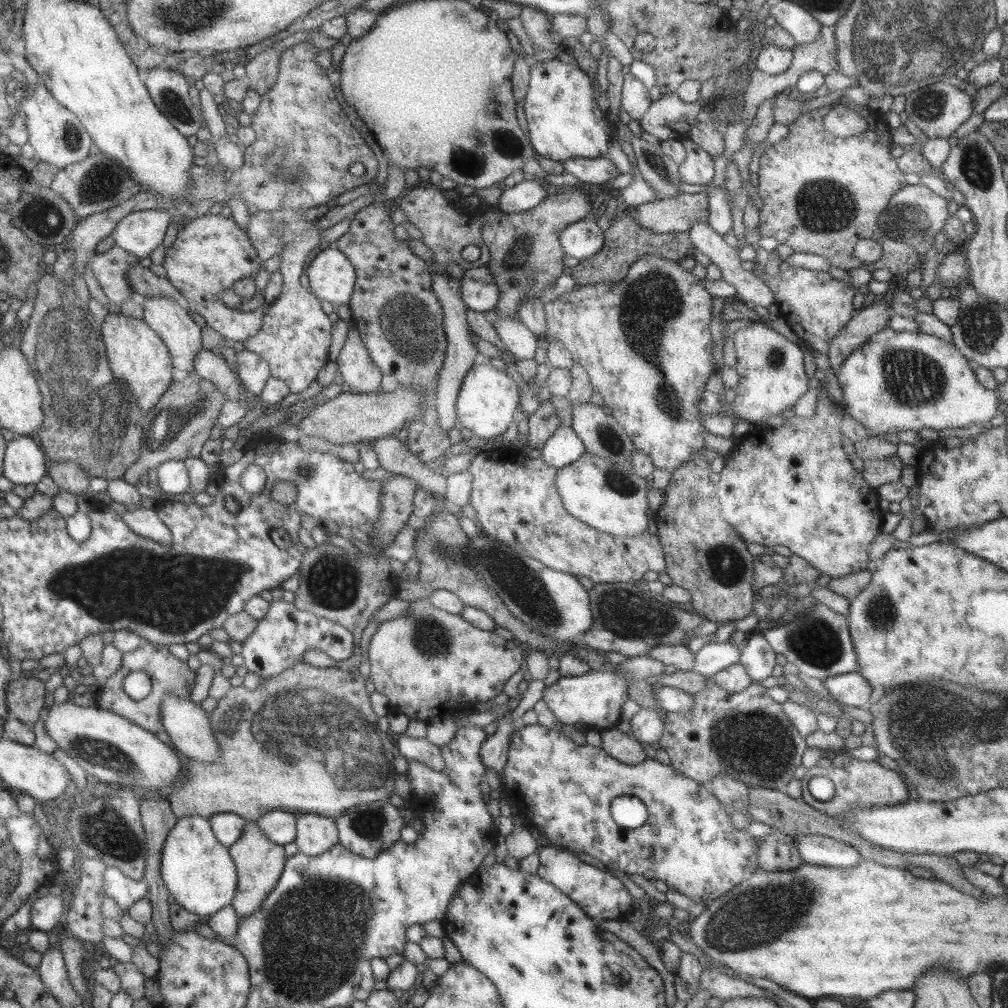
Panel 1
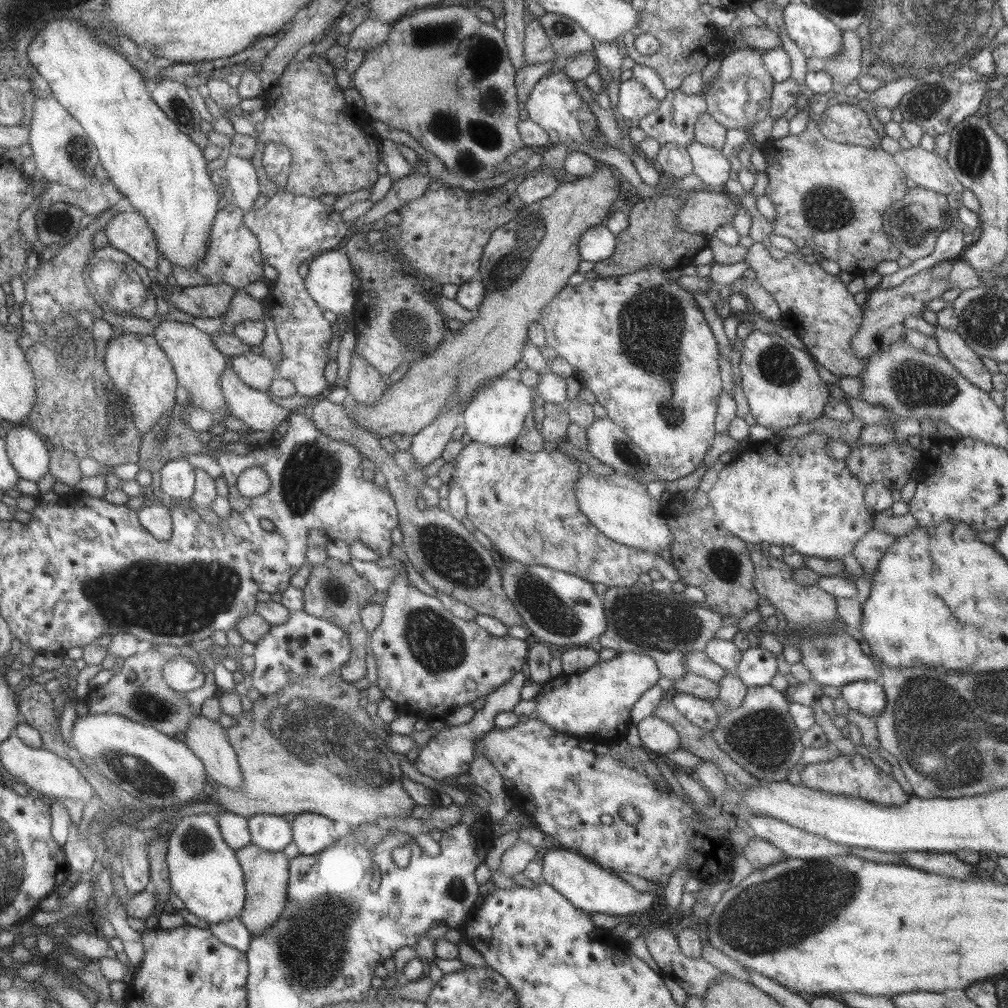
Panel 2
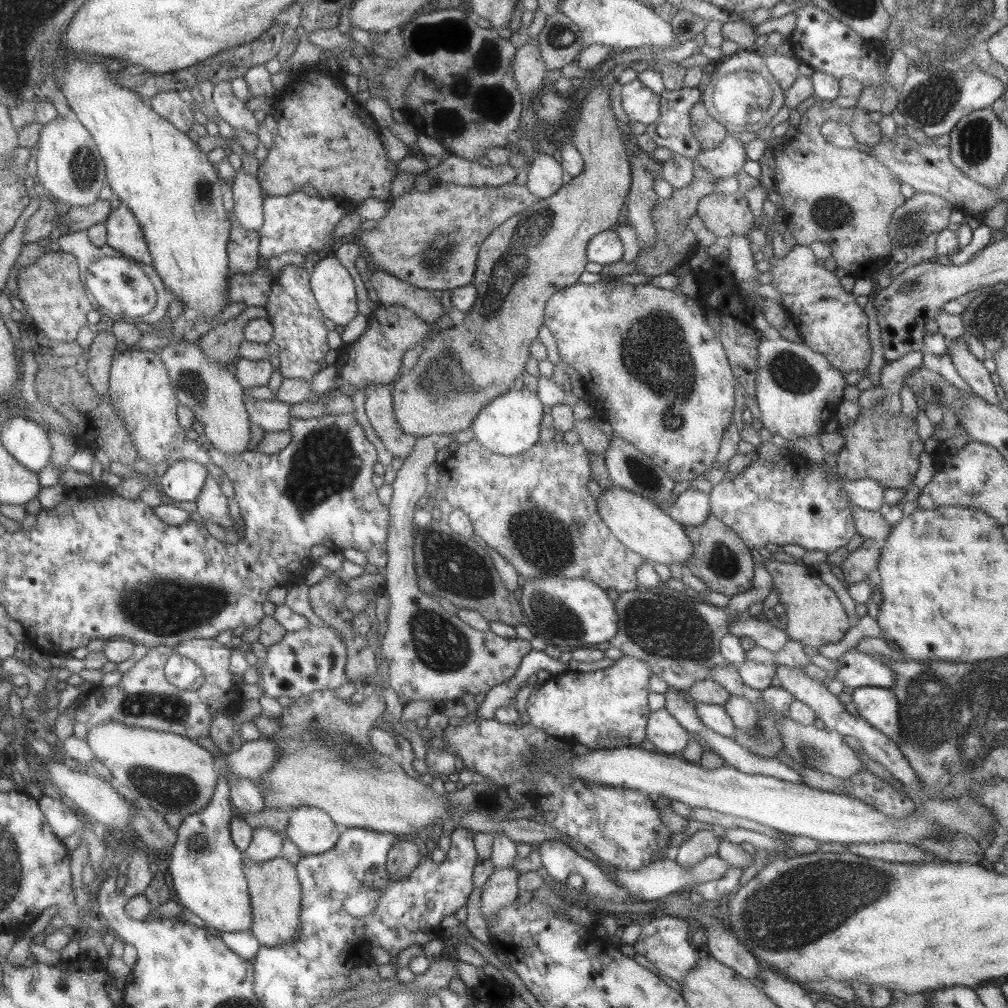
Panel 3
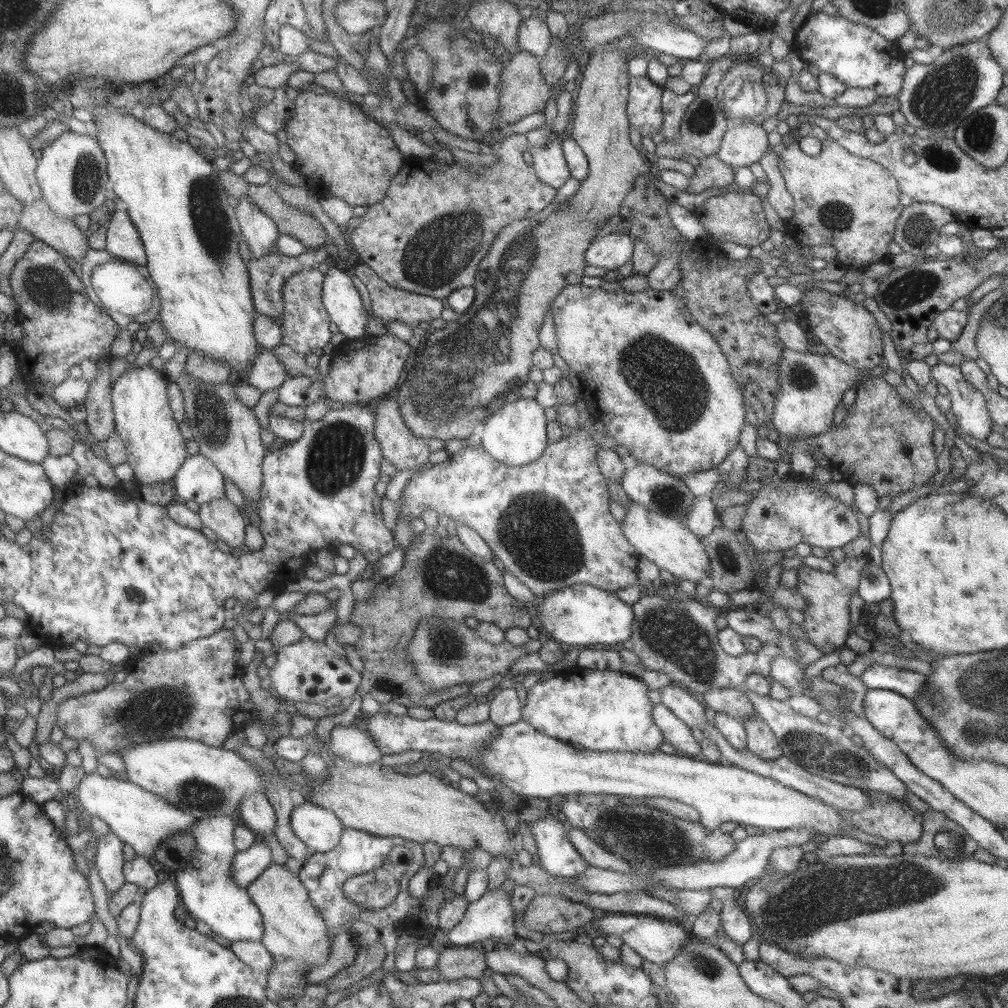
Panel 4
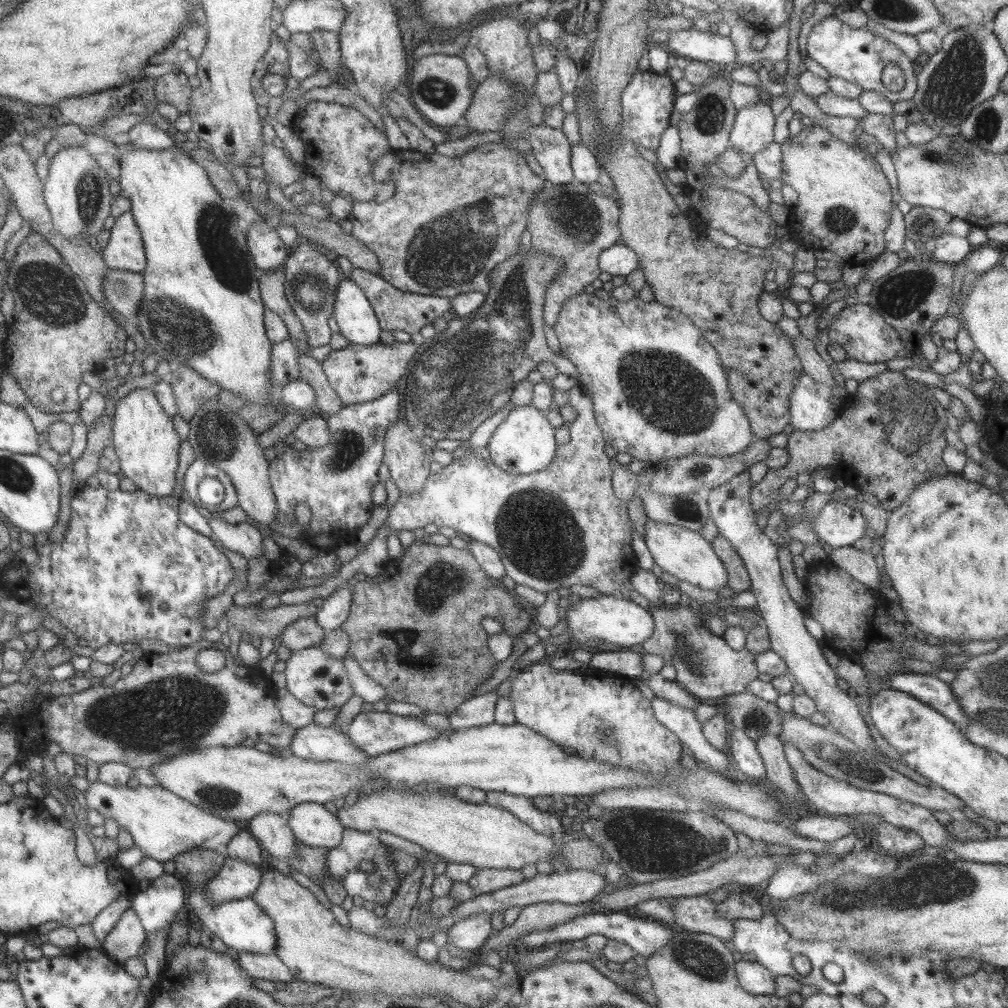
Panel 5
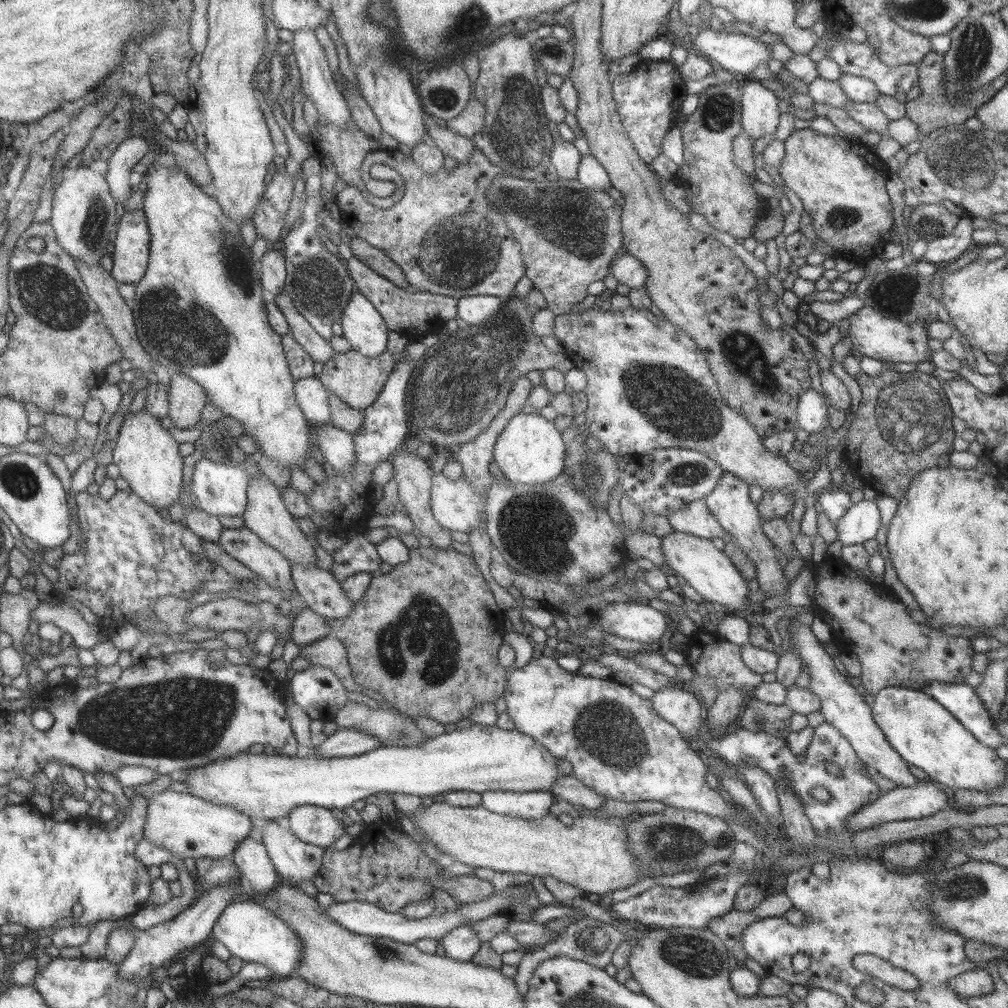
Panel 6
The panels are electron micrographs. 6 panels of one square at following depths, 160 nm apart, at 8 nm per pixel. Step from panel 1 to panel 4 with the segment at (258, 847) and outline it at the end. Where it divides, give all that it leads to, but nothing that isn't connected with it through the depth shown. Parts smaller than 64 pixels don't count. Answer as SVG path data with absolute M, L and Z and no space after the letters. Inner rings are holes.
M272 863L245 888L245 891L262 916L263 934L260 944L272 958L290 958L307 963L311 969L326 961L333 944L327 939L323 919L308 899L298 874L291 874L284 864Z

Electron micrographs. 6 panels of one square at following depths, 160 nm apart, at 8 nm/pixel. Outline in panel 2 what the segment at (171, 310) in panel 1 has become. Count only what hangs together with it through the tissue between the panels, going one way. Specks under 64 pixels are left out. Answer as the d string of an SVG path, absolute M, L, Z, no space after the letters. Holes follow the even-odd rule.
M160 318L159 325L153 330L153 337L172 365L176 384L185 390L193 407L205 412L217 412L223 422L231 413L219 389L219 376L229 366L229 358L215 348L209 335L197 330L191 323L181 324Z

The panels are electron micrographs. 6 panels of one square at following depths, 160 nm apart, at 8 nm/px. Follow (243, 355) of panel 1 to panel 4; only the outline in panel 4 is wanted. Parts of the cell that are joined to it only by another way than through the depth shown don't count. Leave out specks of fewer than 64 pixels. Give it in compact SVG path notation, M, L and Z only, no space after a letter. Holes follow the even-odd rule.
M264 351L255 356L244 382L257 388L263 394L278 389L287 378L288 374L283 371L281 363L271 353Z

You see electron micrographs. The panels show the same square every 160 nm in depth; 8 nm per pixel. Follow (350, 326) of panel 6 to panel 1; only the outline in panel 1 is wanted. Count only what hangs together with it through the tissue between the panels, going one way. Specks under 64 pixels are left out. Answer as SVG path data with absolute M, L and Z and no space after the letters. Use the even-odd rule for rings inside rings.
M335 246L315 251L308 258L304 273L308 277L311 294L319 300L348 304L356 276L353 265Z

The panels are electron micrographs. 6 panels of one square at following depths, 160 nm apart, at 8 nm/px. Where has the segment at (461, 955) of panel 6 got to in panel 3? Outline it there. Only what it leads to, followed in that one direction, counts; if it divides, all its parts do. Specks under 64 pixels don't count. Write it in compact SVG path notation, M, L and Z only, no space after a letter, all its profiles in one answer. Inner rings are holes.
M514 864L505 868L497 868L491 872L487 882L482 886L480 896L480 911L486 924L494 917L494 914L513 899L517 898L518 873Z

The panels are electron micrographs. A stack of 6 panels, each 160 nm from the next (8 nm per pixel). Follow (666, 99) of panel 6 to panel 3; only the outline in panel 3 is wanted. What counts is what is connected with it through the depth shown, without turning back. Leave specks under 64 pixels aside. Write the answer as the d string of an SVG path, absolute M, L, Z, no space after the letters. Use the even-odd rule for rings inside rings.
M639 79L621 85L621 106L627 120L653 124L659 116L660 96L647 88Z

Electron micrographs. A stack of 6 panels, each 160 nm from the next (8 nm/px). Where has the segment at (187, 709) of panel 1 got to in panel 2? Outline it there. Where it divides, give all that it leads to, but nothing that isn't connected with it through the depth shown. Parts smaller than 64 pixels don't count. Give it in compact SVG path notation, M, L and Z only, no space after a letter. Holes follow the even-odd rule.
M201 714L193 715L188 722L182 743L203 763L209 781L230 789L240 789L242 776L224 728Z

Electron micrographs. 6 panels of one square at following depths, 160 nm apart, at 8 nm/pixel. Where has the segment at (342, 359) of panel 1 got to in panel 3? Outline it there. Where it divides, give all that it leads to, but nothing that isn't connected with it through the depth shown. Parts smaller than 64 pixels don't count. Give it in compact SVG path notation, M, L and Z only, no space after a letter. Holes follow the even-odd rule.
M371 382L363 390L365 395L365 416L370 422L374 433L378 436L384 447L395 458L407 459L416 437L405 433L396 423L393 413L390 385L381 385Z

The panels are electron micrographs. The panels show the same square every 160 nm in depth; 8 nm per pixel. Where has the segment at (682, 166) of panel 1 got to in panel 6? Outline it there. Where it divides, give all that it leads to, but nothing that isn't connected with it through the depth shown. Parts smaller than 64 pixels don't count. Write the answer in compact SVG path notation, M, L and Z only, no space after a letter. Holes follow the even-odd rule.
M746 78L739 82L742 93L740 100L741 129L754 141L773 135L783 103L771 90L761 86L757 80Z

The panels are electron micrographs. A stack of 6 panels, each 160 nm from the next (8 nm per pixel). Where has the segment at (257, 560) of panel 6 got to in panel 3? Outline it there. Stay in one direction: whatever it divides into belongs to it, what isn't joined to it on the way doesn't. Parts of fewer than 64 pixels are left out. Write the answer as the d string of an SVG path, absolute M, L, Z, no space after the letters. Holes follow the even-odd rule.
M207 474L203 486L194 500L196 511L201 518L222 526L224 530L226 528L227 530L236 530L231 526L231 521L227 514L227 499L219 491L219 483L211 474Z

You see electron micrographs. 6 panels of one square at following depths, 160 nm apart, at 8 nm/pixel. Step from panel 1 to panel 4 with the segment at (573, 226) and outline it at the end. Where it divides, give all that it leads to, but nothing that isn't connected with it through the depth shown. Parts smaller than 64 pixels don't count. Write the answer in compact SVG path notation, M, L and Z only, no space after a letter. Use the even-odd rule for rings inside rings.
M625 230L597 235L587 247L584 259L587 265L600 266L605 270L618 269L632 256L632 238Z

